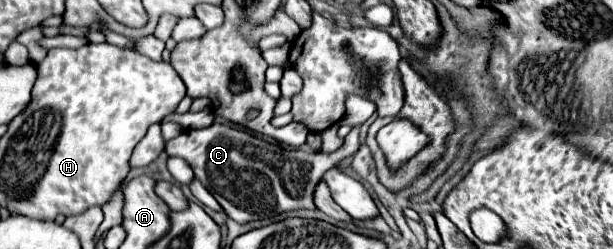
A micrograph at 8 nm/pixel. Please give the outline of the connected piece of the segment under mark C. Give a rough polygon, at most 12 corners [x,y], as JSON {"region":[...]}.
{"region":[[227,123],[165,143],[237,223],[315,209],[335,153],[271,145]]}

